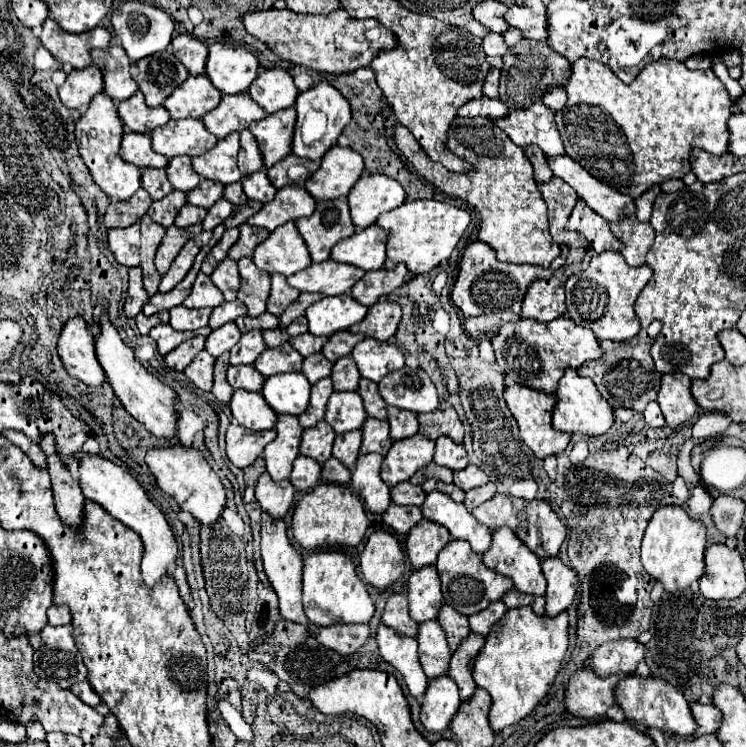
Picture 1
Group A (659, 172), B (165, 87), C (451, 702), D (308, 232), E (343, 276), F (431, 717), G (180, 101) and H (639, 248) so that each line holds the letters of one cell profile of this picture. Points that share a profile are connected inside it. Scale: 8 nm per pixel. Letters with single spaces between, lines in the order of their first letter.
A
B
C F
D
E
G
H

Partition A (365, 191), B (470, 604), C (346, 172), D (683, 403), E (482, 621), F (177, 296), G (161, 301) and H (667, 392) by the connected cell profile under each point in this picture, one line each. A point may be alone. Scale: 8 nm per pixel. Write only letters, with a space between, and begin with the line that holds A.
A
B
C
D H
E
F G

